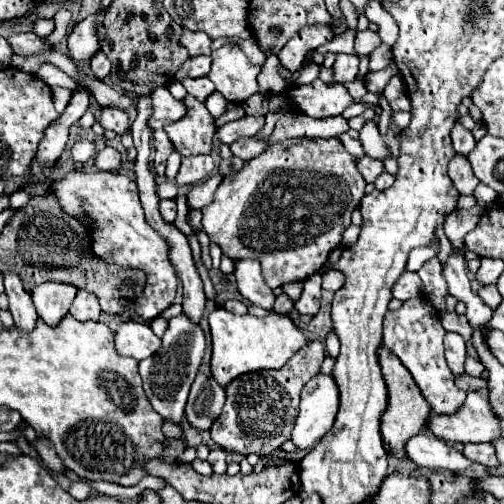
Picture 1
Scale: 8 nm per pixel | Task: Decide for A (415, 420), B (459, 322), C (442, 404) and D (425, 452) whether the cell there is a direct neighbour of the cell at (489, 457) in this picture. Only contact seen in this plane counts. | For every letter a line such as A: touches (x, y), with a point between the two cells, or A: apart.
A: apart
B: apart
C: apart
D: touches (466, 457)

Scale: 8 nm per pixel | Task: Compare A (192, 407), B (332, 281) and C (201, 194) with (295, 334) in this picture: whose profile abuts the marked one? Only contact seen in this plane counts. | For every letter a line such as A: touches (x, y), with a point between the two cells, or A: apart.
A: touches (218, 382)
B: apart
C: apart

